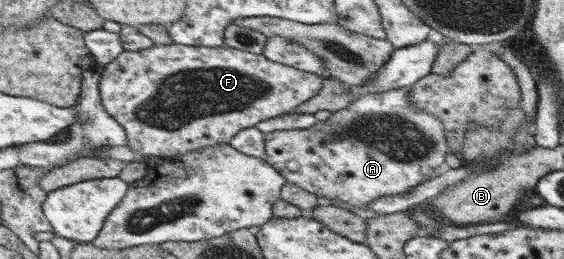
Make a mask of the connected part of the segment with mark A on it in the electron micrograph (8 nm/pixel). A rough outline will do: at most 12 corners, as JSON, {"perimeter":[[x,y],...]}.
{"perimeter":[[409,87],[309,129],[265,161],[319,199],[367,209],[443,165],[442,122]]}

